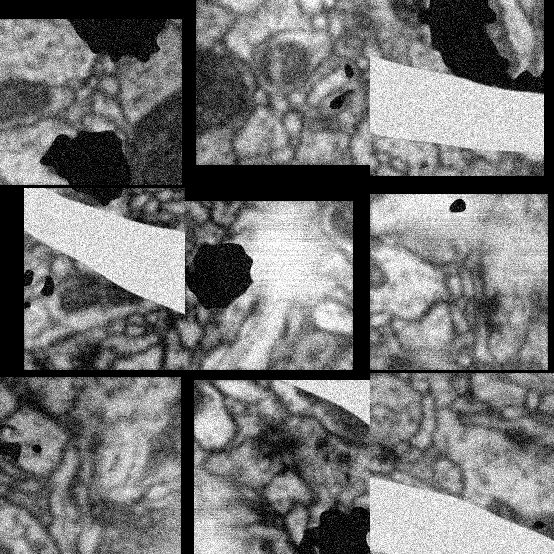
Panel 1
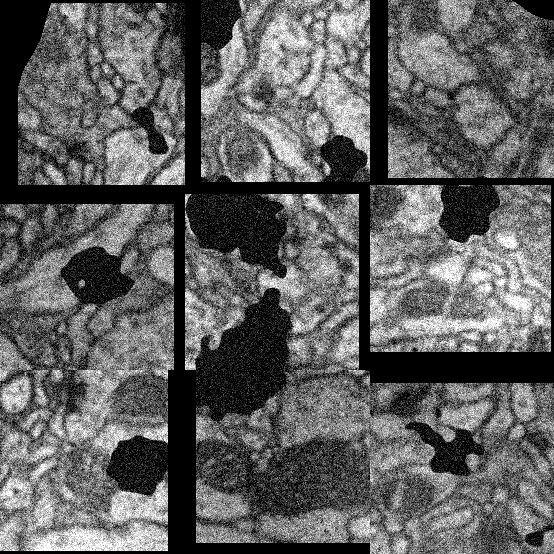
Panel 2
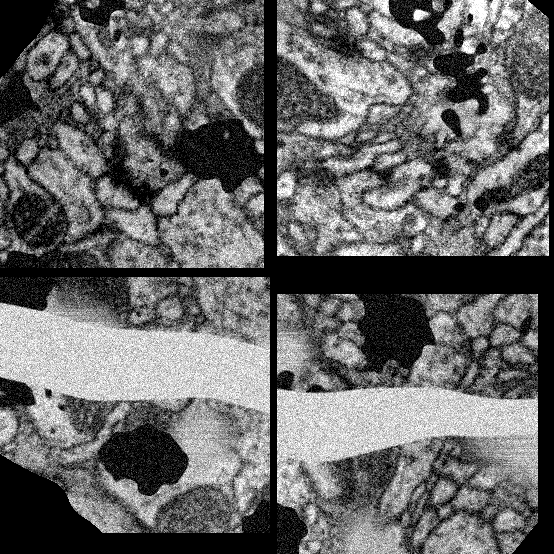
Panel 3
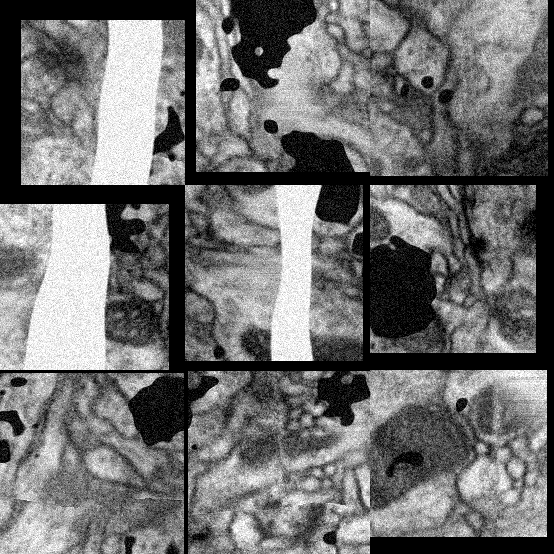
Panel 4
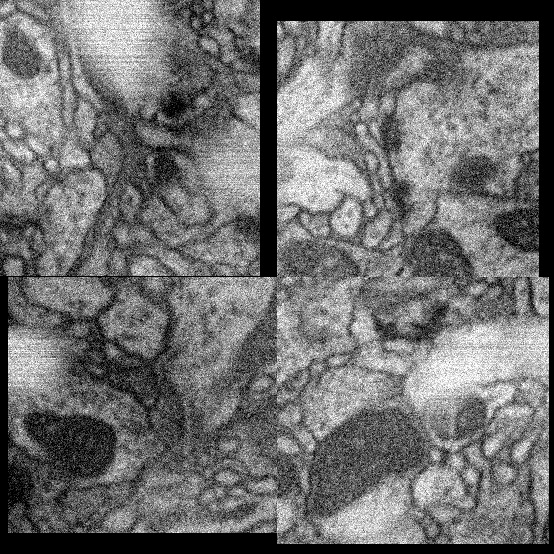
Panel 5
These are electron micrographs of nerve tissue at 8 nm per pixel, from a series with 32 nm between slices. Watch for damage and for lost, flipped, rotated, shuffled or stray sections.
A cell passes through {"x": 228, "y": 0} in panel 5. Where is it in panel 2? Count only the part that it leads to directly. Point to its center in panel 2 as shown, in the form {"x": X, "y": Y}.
{"x": 348, "y": 28}

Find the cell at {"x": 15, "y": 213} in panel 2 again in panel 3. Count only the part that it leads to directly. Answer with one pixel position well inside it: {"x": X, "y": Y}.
{"x": 472, "y": 501}

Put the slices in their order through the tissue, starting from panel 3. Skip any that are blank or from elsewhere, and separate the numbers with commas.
3, 5, 4, 1, 2

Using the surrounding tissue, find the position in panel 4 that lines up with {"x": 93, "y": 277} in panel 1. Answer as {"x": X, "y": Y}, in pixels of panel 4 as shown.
{"x": 269, "y": 433}

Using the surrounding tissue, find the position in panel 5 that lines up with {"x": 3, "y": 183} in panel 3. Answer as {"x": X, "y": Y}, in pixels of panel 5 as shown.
{"x": 507, "y": 406}

